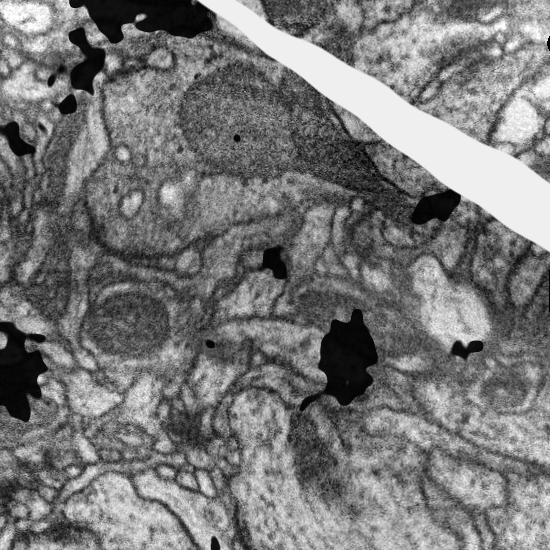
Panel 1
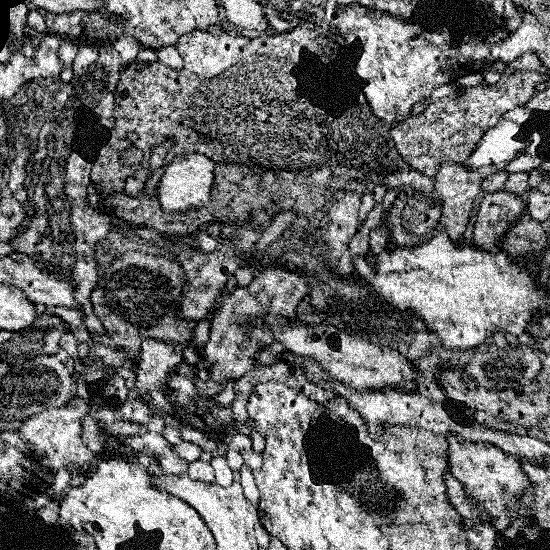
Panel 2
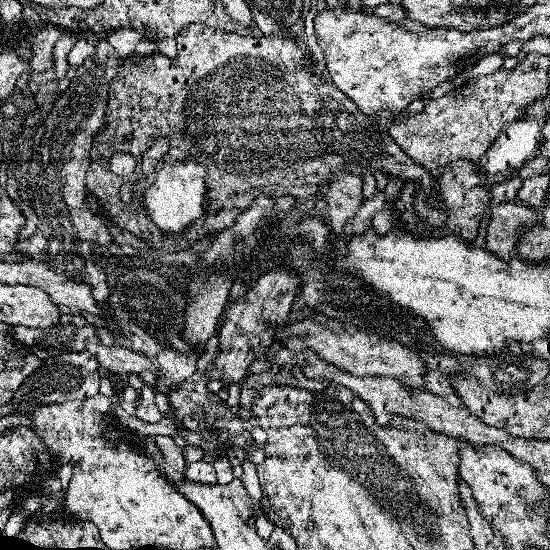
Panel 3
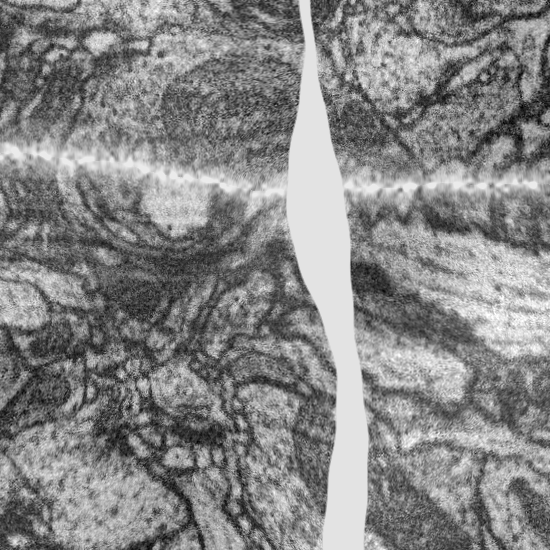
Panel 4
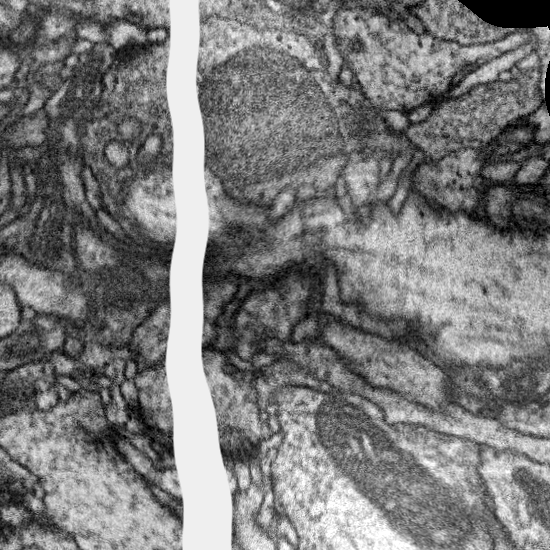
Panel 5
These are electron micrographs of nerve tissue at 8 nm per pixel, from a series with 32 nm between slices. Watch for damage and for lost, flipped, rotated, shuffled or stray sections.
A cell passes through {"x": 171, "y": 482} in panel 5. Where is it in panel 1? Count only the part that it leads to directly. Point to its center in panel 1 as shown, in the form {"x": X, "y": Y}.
{"x": 188, "y": 481}

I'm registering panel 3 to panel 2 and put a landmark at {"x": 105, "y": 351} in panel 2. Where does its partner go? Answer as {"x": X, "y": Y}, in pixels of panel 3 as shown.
{"x": 124, "y": 357}

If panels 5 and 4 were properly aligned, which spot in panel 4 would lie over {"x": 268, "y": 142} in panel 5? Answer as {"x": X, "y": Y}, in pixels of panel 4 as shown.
{"x": 236, "y": 148}

